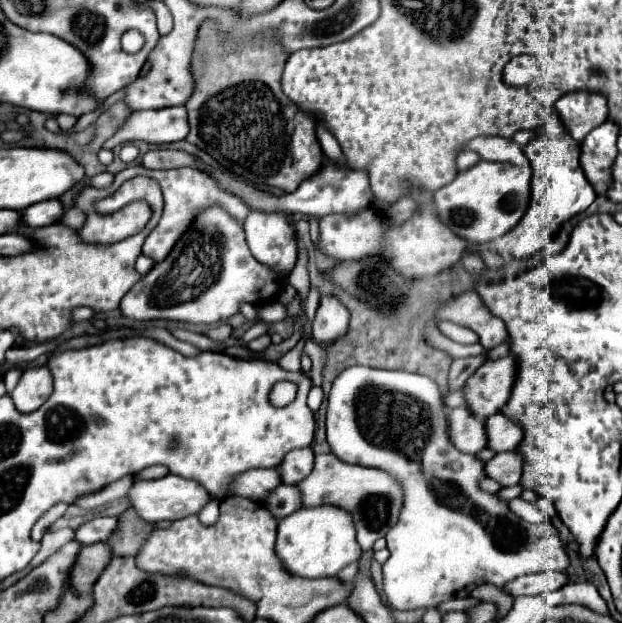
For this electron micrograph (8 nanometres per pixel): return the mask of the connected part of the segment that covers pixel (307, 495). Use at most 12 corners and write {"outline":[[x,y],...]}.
{"outline":[[315,455],[301,507],[337,505],[363,551],[395,525],[403,491],[379,469]]}

